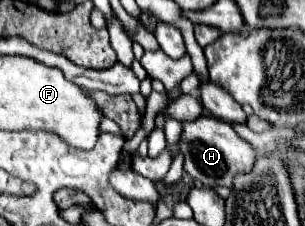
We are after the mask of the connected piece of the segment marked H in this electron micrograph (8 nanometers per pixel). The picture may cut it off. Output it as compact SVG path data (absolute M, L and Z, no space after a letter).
M200 116L194 122L184 122L180 150L186 156L184 170L194 180L202 182L208 188L214 188L214 186L230 188L230 184L234 184L234 176L242 172L250 172L256 160L254 148L246 140L242 140L226 122L216 120L212 116Z

